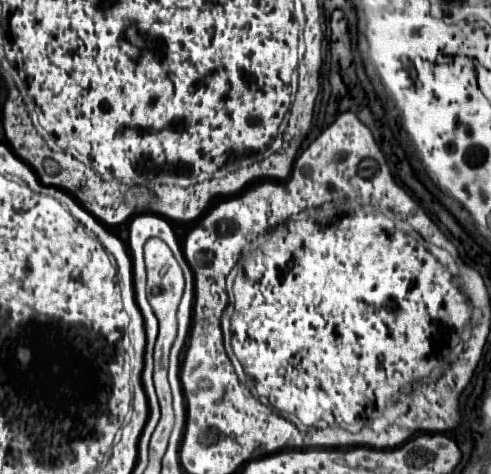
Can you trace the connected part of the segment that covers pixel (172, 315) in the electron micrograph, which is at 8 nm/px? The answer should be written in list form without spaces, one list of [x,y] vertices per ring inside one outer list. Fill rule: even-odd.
[[[152,237],[146,241],[144,259],[146,259],[146,271],[148,271],[148,301],[160,321],[160,333],[154,347],[154,375],[168,375],[168,353],[176,337],[176,309],[184,291],[184,277],[170,247],[158,237]]]

